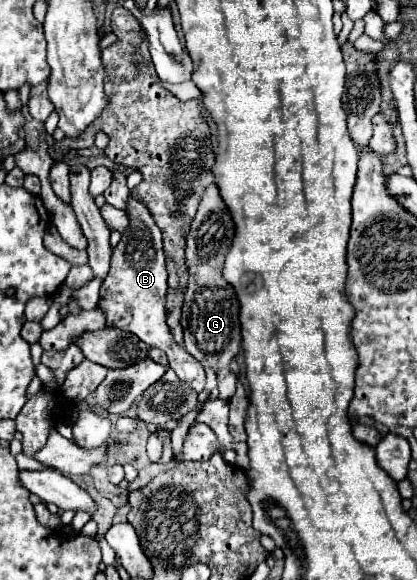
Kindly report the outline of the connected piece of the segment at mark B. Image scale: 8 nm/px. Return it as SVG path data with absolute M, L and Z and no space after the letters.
M130 198L130 208L126 212L130 216L130 226L124 230L122 240L114 248L110 272L100 288L98 308L104 312L108 328L128 330L150 348L160 348L162 352L166 352L170 368L178 374L178 378L188 382L196 392L202 392L206 380L202 364L194 360L194 356L190 356L190 352L186 352L186 348L172 338L172 332L166 324L168 274L164 264L160 228L154 224L148 208L142 202L134 202L134 198Z

